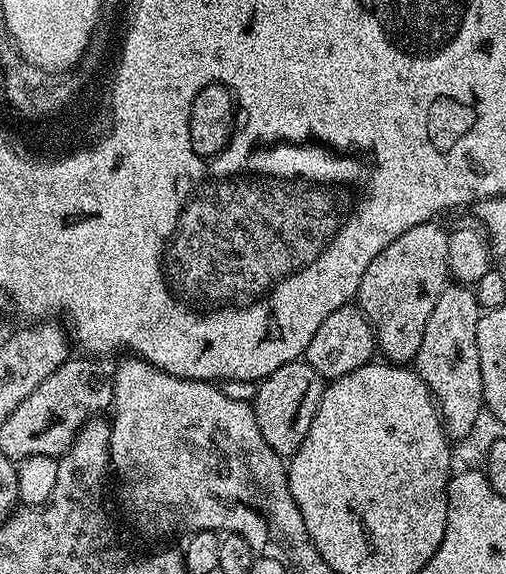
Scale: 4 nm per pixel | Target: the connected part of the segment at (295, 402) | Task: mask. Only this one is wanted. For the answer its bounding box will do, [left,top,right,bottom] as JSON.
[254,360,326,460]

